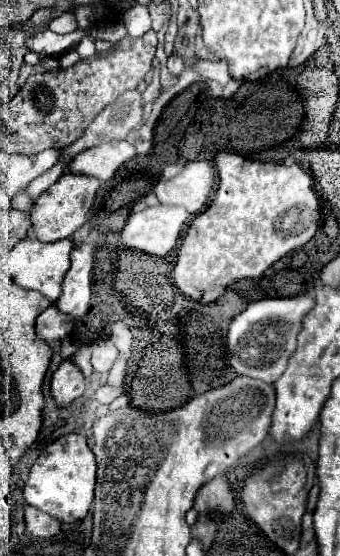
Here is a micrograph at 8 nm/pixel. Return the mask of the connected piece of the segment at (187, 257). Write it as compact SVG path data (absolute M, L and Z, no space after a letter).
M219 153L215 157L219 173L219 189L211 205L191 221L187 235L179 247L177 263L173 269L173 281L183 295L203 305L217 301L227 285L237 279L257 279L265 269L277 263L287 253L303 247L313 239L323 223L323 209L313 189L313 178L301 173L299 165L281 165L275 161L251 161L239 153Z

